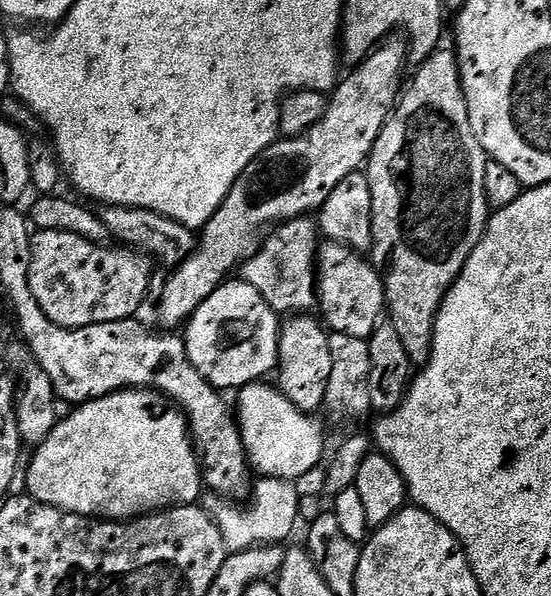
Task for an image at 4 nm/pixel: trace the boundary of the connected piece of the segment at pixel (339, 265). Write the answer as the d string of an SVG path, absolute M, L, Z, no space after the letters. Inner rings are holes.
M323 242L318 249L318 307L325 326L336 334L369 340L387 314L386 286L373 262L351 247Z

